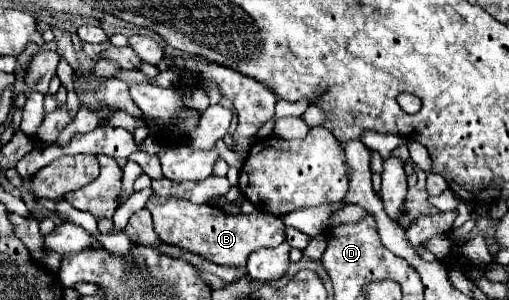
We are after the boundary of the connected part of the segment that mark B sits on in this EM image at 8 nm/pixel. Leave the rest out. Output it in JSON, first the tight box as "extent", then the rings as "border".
{"extent":[146,195,286,265],"border":[[[152,195],[146,201],[146,209],[154,219],[154,231],[164,243],[196,253],[202,259],[218,265],[246,265],[246,259],[252,251],[260,247],[278,247],[284,241],[286,227],[282,219],[264,211],[254,211],[250,215],[226,215],[214,205],[196,205],[184,199],[162,201],[158,195]]]}

